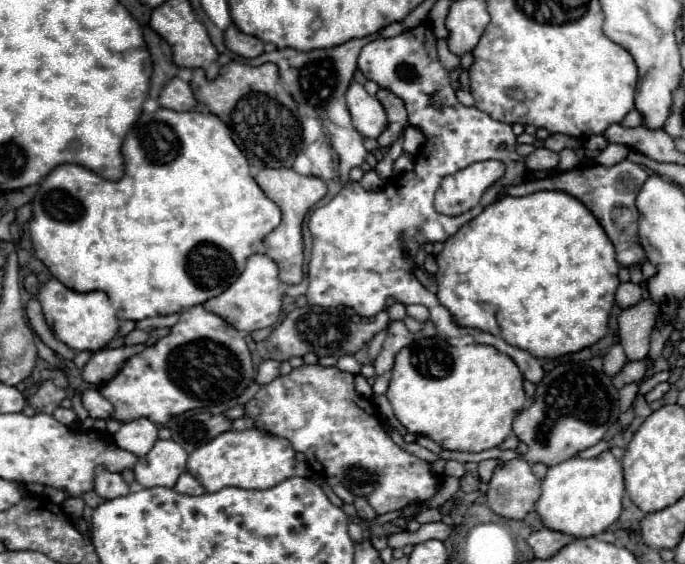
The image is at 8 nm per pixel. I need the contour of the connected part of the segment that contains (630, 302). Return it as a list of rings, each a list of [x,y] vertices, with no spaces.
[[[624,282],[616,290],[616,304],[622,310],[626,310],[630,306],[636,306],[642,298],[644,298],[644,290],[638,284],[632,284],[632,282]]]

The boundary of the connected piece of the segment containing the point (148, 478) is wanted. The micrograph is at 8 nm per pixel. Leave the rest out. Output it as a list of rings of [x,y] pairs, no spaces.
[[[158,440],[146,456],[140,456],[134,466],[136,482],[142,488],[166,486],[174,488],[178,474],[186,470],[186,450],[174,440]]]

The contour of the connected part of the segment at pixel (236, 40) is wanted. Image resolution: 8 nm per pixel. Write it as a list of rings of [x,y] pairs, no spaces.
[[[230,26],[230,30],[224,32],[224,40],[226,40],[226,46],[242,58],[256,58],[266,50],[266,44],[262,40],[240,32],[236,26]]]

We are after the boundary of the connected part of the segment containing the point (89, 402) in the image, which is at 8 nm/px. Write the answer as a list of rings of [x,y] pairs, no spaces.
[[[96,388],[84,390],[82,392],[82,402],[84,402],[84,408],[88,410],[90,418],[102,418],[102,420],[112,418],[112,412],[114,412],[112,404]]]

